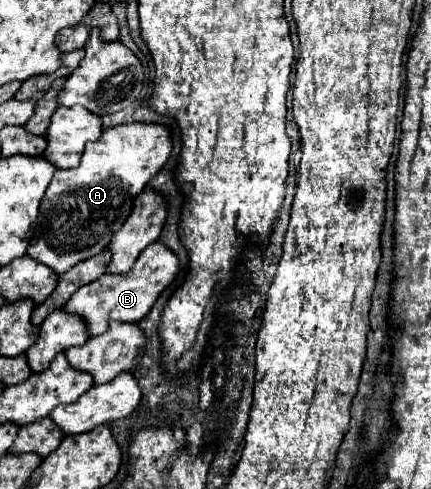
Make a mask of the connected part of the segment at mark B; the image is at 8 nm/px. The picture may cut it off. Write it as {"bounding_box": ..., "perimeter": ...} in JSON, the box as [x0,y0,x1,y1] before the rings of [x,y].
{"bounding_box":[64,242,178,336],"perimeter":[[[154,242],[150,244],[136,260],[130,274],[116,274],[110,278],[110,274],[104,274],[102,278],[82,286],[64,306],[64,312],[76,314],[86,322],[88,336],[98,336],[106,332],[108,320],[120,320],[120,322],[138,322],[142,320],[160,292],[176,278],[178,274],[178,258],[172,250],[164,248],[164,244]]]}

